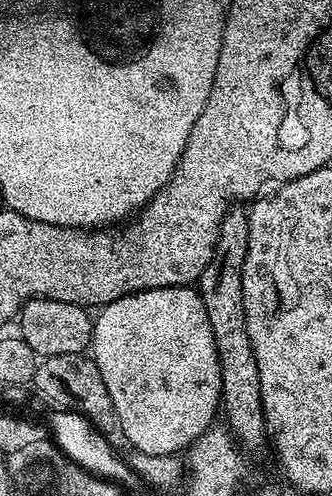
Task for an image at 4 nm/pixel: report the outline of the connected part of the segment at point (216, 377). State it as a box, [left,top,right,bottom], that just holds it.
[90,286,222,457]

